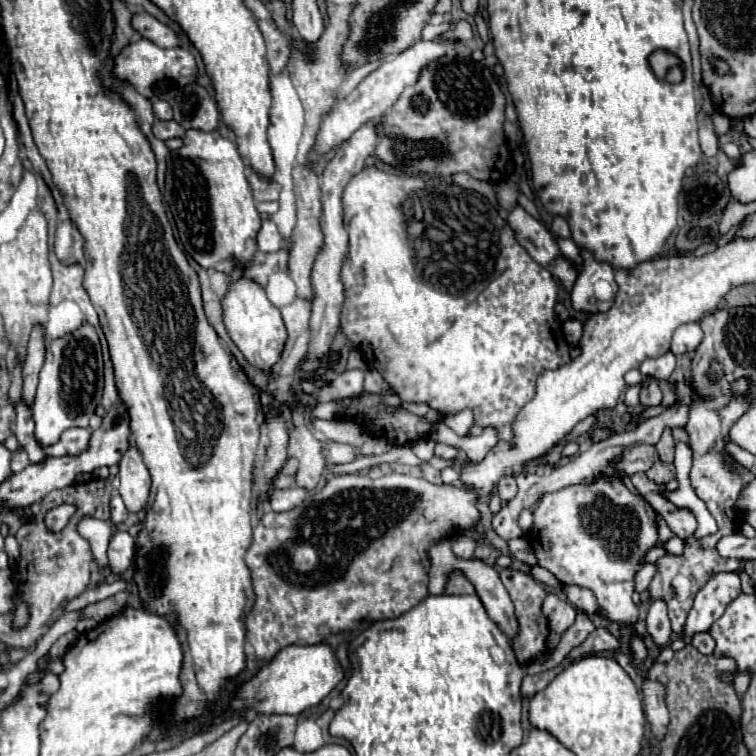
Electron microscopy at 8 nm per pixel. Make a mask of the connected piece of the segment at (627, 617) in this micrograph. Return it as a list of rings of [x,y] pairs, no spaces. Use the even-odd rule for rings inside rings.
[[[597,479],[589,485],[573,485],[543,495],[533,509],[535,523],[527,535],[539,565],[547,567],[561,583],[587,587],[595,593],[601,617],[631,631],[631,657],[637,669],[649,657],[643,639],[635,633],[639,609],[633,603],[633,575],[641,567],[645,551],[657,541],[653,507],[629,493],[623,481]]]

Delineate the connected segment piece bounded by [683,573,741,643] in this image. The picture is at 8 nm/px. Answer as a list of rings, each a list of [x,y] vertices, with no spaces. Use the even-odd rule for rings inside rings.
[[[721,573],[709,579],[709,583],[695,595],[693,609],[689,611],[683,629],[683,641],[691,643],[697,633],[707,633],[739,593],[741,581],[737,573]]]

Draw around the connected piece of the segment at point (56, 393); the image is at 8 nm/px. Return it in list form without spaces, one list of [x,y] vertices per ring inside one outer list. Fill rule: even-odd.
[[[83,325],[61,339],[53,339],[45,355],[45,365],[39,373],[39,385],[33,403],[36,440],[43,446],[49,446],[59,441],[65,429],[89,427],[89,419],[97,409],[95,395],[101,395],[101,387],[103,387],[103,361],[95,329]]]

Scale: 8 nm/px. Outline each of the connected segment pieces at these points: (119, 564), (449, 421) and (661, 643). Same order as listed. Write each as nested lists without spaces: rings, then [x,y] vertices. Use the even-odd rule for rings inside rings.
[[[127,531],[113,533],[109,541],[109,569],[115,575],[121,575],[133,561],[135,555],[135,539]]]
[[[461,411],[461,413],[453,415],[453,417],[445,417],[443,421],[445,421],[445,425],[447,425],[449,429],[453,429],[457,435],[467,437],[469,431],[471,431],[471,427],[473,427],[473,413],[471,413],[471,411]]]
[[[653,601],[647,615],[647,633],[655,641],[657,647],[665,647],[671,643],[671,623],[667,617],[667,607],[663,601]]]

